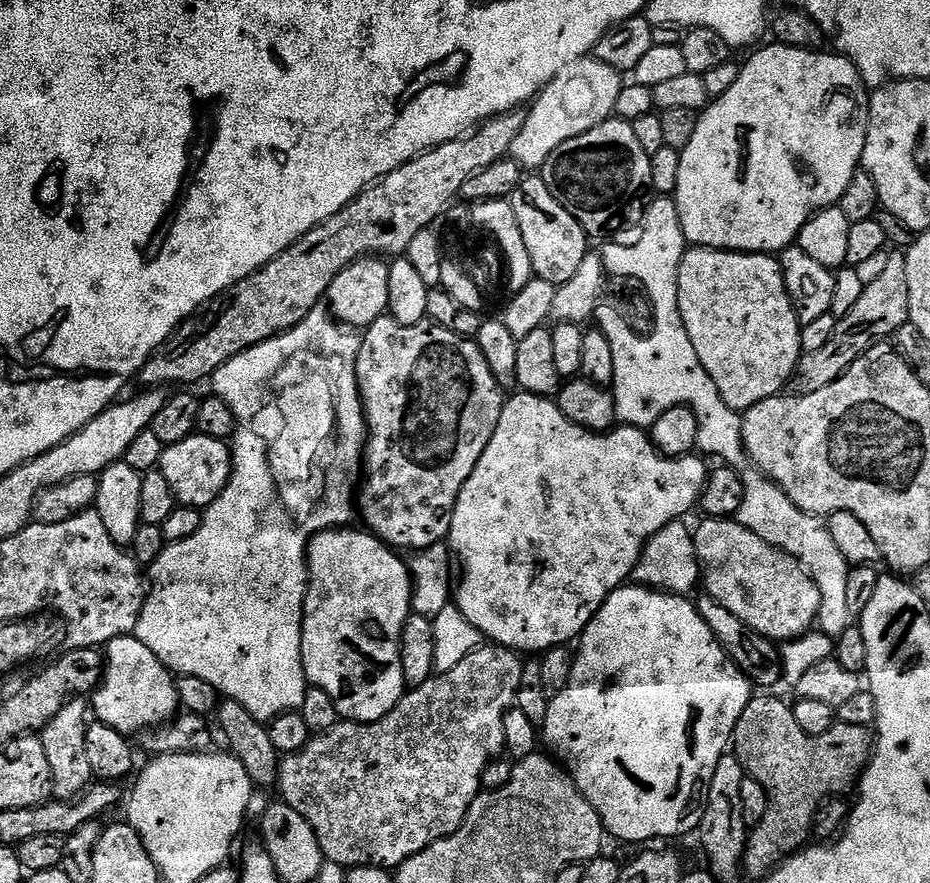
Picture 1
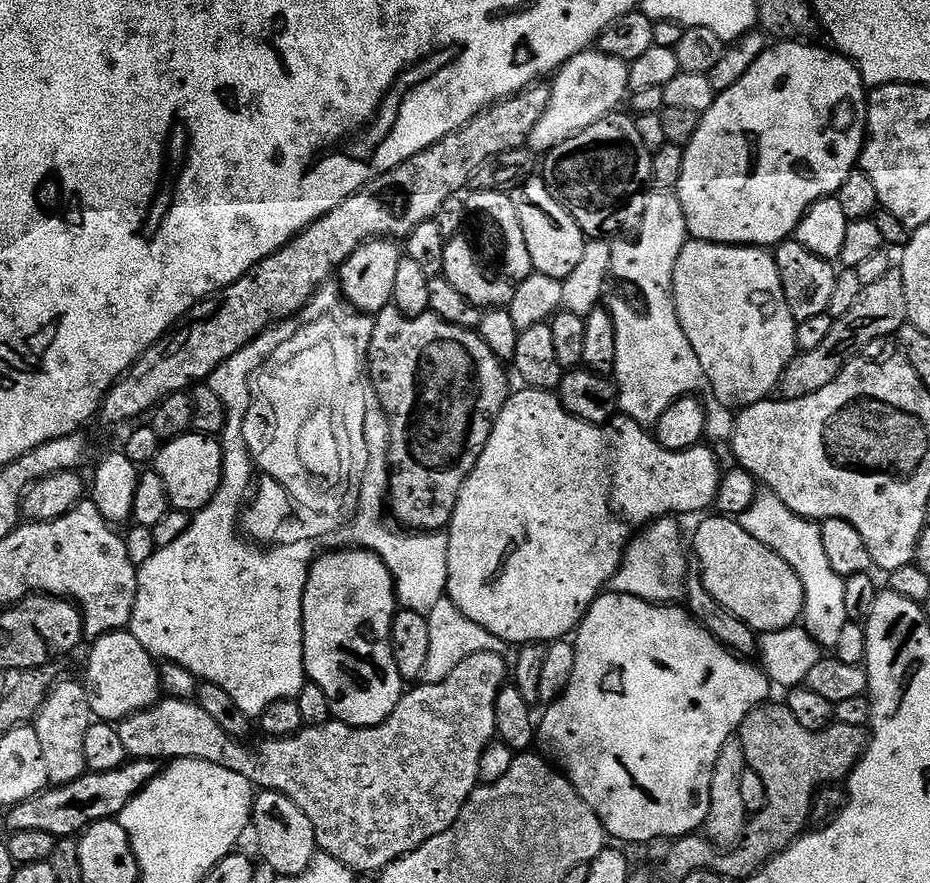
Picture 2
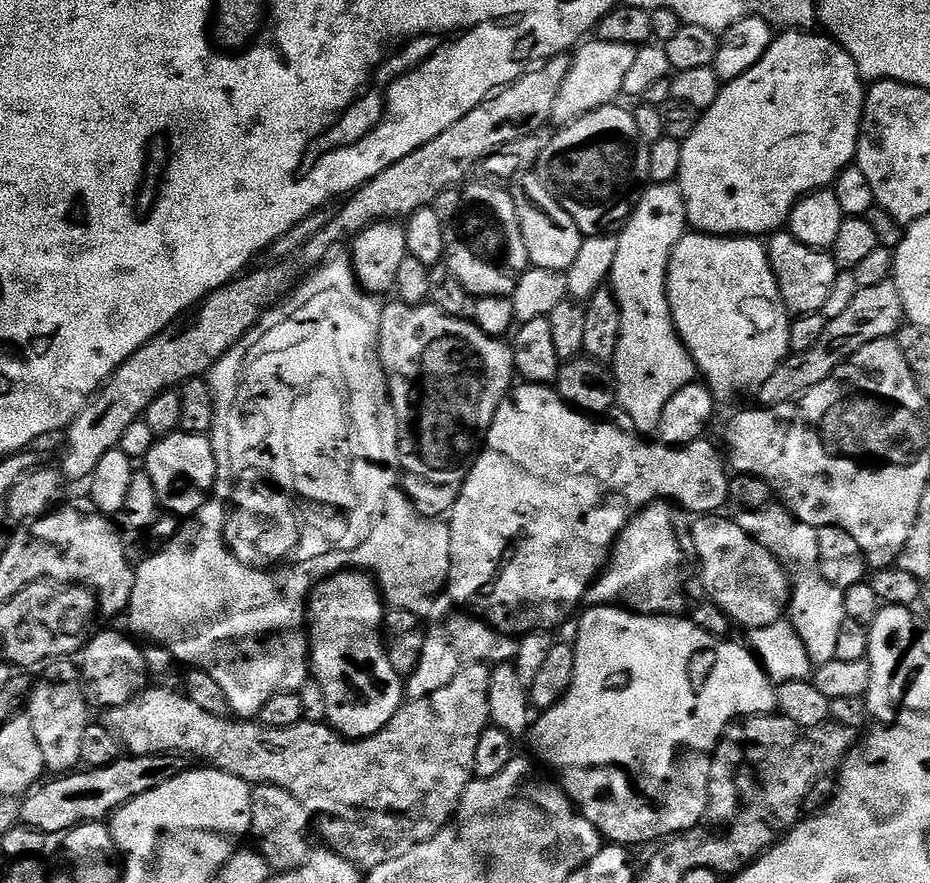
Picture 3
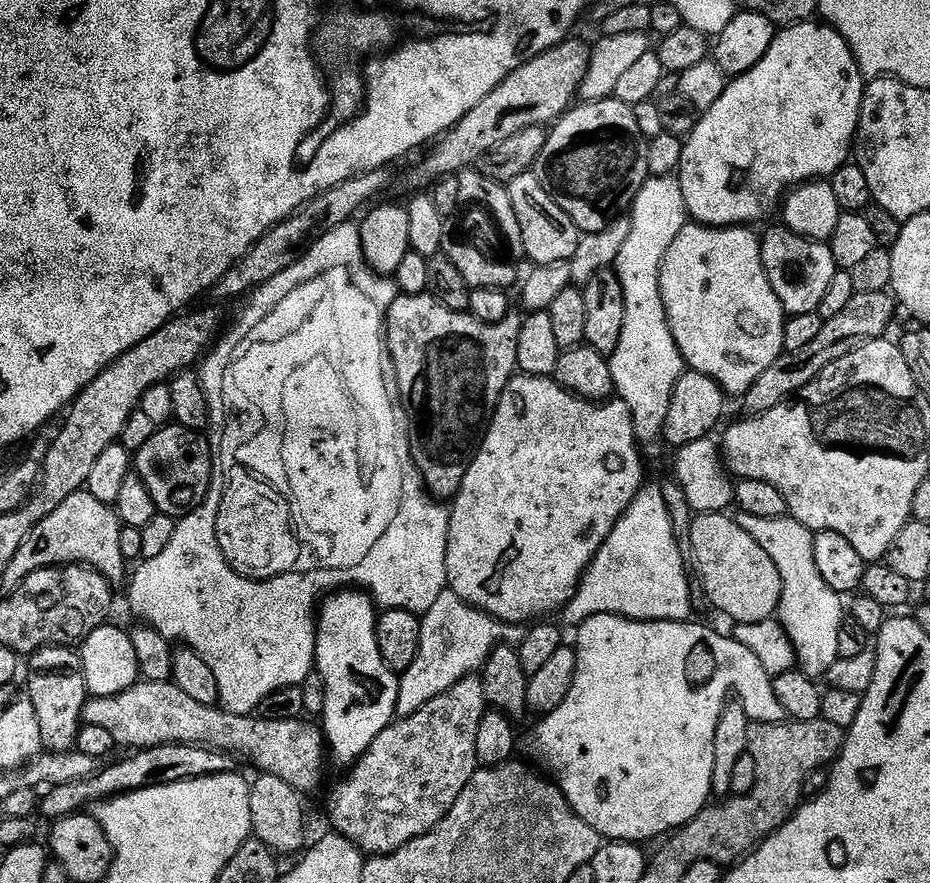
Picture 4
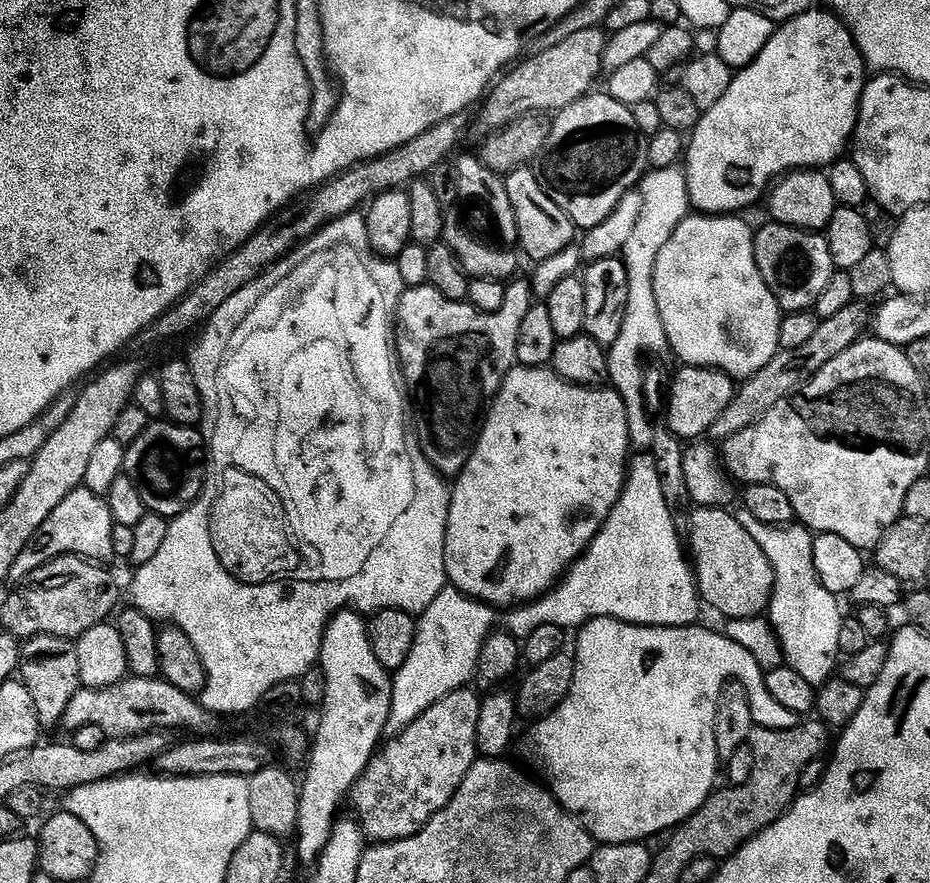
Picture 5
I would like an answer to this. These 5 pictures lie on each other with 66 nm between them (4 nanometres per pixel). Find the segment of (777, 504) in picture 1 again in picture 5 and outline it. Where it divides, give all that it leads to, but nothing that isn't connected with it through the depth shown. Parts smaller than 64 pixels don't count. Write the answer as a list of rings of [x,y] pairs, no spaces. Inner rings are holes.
[[[743,510],[735,513],[738,522],[746,529],[746,534],[762,546],[762,554],[770,558],[774,570],[774,590],[768,604],[766,617],[776,632],[777,640],[783,648],[783,663],[798,670],[806,682],[813,686],[825,684],[833,679],[838,661],[841,659],[838,646],[838,630],[842,630],[841,601],[833,592],[826,590],[814,570],[813,533],[799,522],[793,522],[787,528],[766,526],[758,522],[754,514]],[[837,660],[837,664],[836,664]]]

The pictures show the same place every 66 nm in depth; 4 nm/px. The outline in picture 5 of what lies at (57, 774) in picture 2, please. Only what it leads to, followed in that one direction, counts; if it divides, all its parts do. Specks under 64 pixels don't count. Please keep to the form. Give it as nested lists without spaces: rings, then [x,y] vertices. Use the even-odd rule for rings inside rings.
[[[36,636],[33,640],[27,641],[20,653],[18,679],[26,686],[26,690],[30,690],[34,710],[38,710],[41,729],[59,729],[66,714],[66,706],[70,706],[74,694],[78,694],[82,687],[75,643],[57,636]]]

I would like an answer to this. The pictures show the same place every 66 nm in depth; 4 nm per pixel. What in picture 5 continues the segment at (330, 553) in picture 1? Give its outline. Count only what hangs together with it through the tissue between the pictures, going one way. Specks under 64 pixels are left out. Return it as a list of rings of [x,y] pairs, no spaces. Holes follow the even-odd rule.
[[[341,610],[332,617],[322,638],[318,667],[326,674],[326,698],[319,709],[320,725],[316,728],[316,736],[314,732],[314,739],[306,757],[308,769],[305,770],[304,780],[302,776],[300,784],[300,821],[296,823],[295,831],[295,835],[300,836],[296,852],[300,855],[301,862],[308,864],[307,866],[315,865],[326,850],[326,842],[330,842],[332,828],[341,815],[340,807],[343,804],[345,807],[352,787],[381,747],[386,736],[392,701],[392,676],[382,666],[382,662],[374,658],[365,617],[355,610]]]

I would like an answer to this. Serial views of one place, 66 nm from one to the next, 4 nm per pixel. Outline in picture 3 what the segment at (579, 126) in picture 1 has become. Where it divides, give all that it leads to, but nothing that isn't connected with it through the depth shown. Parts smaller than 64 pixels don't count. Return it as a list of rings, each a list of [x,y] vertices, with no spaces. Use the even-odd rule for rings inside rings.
[[[592,38],[581,43],[572,56],[572,69],[562,84],[558,102],[554,104],[551,123],[556,126],[571,124],[579,116],[609,107],[615,101],[612,99],[623,93],[626,73],[630,70],[636,53],[637,49],[633,45],[622,42],[602,42]]]

